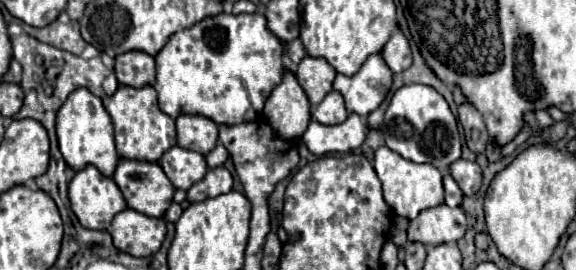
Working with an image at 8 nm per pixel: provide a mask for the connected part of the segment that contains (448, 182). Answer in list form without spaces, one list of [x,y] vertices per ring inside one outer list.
[[[448,171],[444,173],[444,189],[446,189],[446,205],[448,207],[458,207],[462,203],[464,193],[460,191],[458,183],[452,179],[452,175]]]

